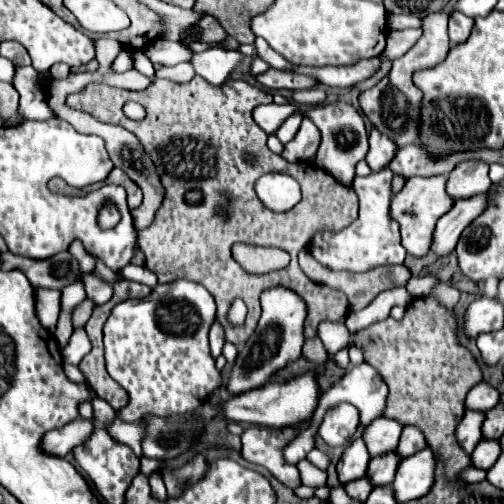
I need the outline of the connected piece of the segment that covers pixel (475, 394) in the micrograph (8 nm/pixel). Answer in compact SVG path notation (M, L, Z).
M480 382L468 392L466 408L476 408L476 410L488 412L490 408L494 408L498 404L498 400L500 400L500 392L492 384Z

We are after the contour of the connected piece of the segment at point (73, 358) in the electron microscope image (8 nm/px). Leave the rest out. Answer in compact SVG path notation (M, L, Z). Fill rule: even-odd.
M76 328L72 333L70 342L64 346L64 362L68 364L80 364L80 360L90 352L92 344L84 328Z

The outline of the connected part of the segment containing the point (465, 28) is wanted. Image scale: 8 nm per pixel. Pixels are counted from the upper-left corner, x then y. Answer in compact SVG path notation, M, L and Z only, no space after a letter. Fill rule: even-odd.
M454 12L450 14L450 22L448 22L448 36L450 36L450 42L456 46L456 44L462 44L464 40L468 40L470 32L472 32L472 26L474 26L474 20L460 14L460 12Z

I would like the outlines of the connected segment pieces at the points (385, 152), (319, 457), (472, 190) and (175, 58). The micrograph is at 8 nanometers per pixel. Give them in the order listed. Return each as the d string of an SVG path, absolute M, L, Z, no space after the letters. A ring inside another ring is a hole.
M378 130L370 132L370 150L366 154L366 162L372 168L372 172L378 172L380 168L386 168L396 152L396 144L388 140L388 136L380 134Z
M314 448L314 450L308 454L308 460L310 460L314 466L318 466L320 470L326 470L326 468L330 466L330 458L328 458L328 454L322 452L322 450L318 450L318 448Z
M464 160L456 166L458 168L454 168L448 176L448 194L450 196L460 200L460 198L470 198L470 196L488 192L492 182L488 178L488 164L486 162ZM460 166L468 166L468 168L460 168Z
M160 38L151 42L143 51L152 63L160 63L163 66L188 62L193 55L193 51L182 42L166 41Z

